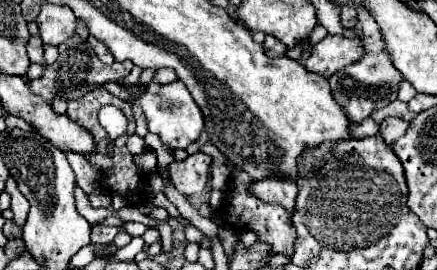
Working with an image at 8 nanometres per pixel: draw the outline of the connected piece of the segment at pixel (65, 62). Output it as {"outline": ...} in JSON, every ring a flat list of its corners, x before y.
{"outline":[[74,33,72,37,68,37,62,45,58,45,58,51,60,51,58,59,44,69,44,75,30,81,32,93,38,93,48,103,56,95,62,97,62,99,66,99,66,101,76,99,76,97,82,97,84,93,88,93,88,89,94,89,94,87,98,87,98,85,102,85,106,81,120,83,130,73,130,69,132,69,132,63,130,61,122,61,122,63,114,63,114,65,104,65,96,57,96,53,92,53,92,49,86,43,86,39,82,39,78,33]]}

